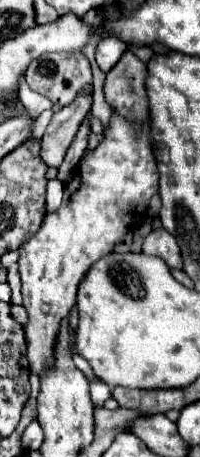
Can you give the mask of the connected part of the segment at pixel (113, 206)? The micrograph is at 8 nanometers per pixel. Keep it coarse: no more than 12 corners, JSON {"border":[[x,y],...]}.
{"border":[[111,115],[19,247],[27,359],[53,367],[89,267],[157,193],[149,125]]}

